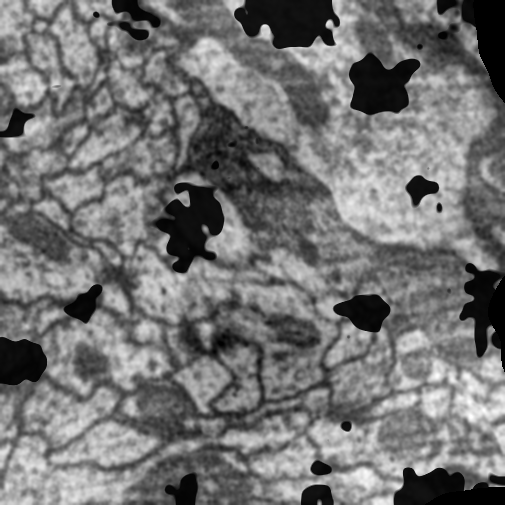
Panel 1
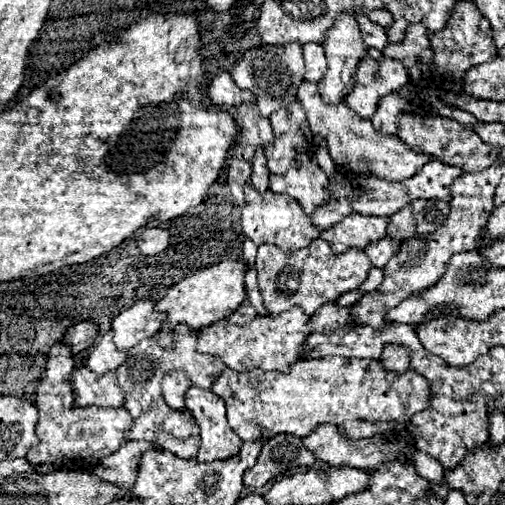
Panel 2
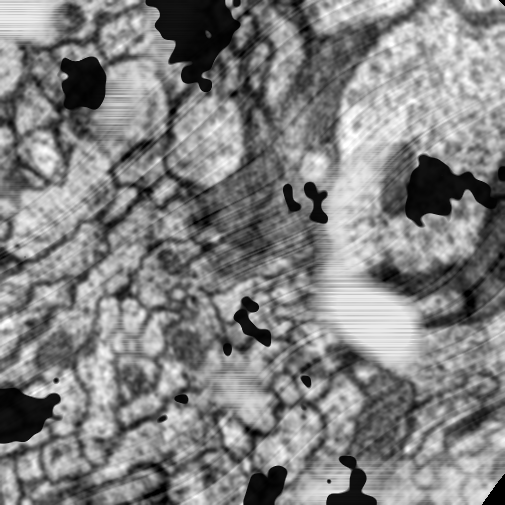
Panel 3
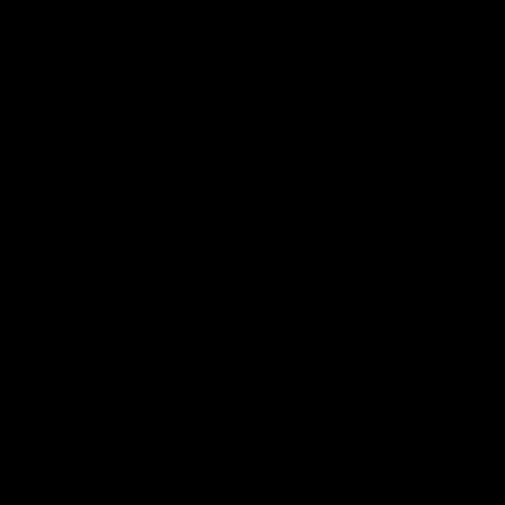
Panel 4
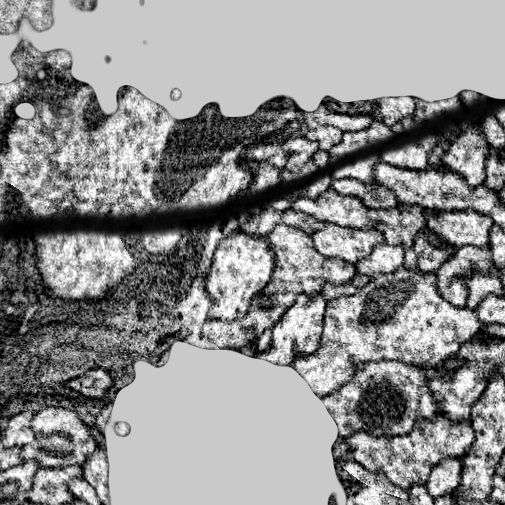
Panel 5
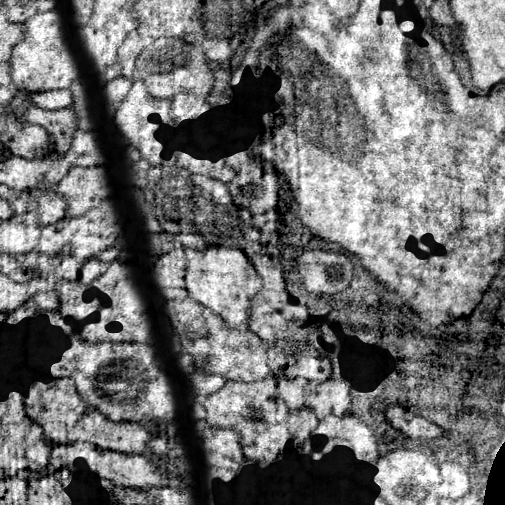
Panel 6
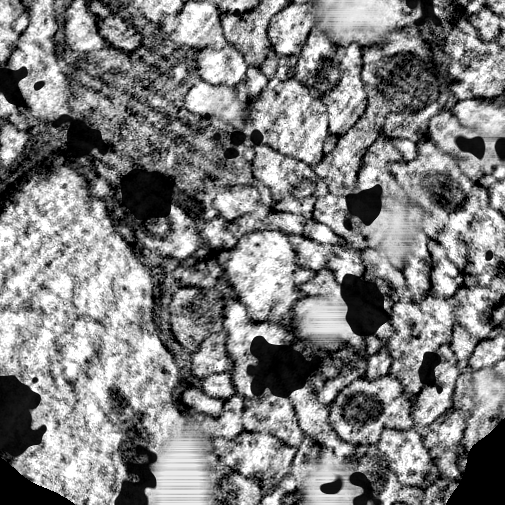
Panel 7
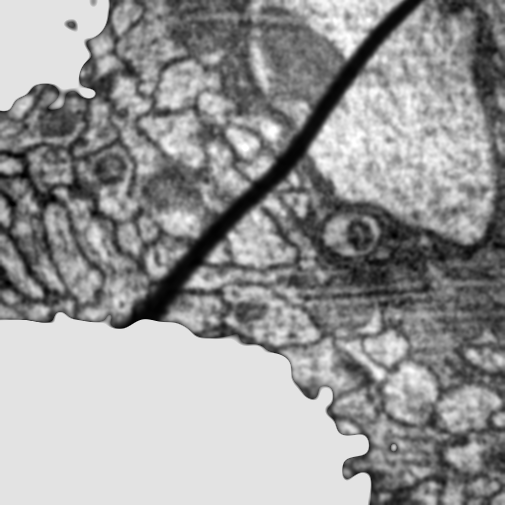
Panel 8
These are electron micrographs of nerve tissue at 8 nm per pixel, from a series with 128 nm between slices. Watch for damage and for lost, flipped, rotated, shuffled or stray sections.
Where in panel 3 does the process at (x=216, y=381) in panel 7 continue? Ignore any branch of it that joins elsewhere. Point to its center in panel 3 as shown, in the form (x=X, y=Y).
(x=321, y=352)

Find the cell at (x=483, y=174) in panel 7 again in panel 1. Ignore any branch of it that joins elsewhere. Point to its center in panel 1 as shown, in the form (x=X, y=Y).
(x=41, y=410)

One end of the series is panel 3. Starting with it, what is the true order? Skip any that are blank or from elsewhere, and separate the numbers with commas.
3, 2, 1, 5, 6, 8, 7

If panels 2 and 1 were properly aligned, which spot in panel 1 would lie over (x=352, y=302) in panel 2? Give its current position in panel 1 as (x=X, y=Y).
(x=95, y=256)

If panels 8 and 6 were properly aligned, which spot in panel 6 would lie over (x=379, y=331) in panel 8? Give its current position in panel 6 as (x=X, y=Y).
(x=324, y=380)

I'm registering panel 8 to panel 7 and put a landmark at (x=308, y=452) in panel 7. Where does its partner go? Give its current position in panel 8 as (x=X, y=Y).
(x=122, y=118)

